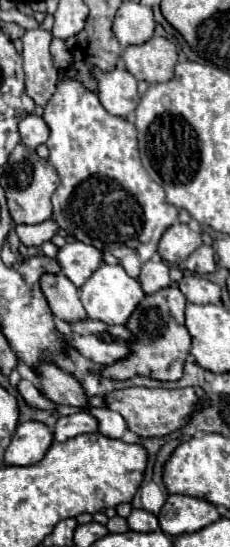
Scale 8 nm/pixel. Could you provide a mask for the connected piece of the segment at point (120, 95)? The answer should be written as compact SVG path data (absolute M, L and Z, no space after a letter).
M95 67L91 75L97 81L99 101L109 113L129 117L135 111L139 103L139 91L137 79L129 71L121 67L115 67L113 71L101 71Z

